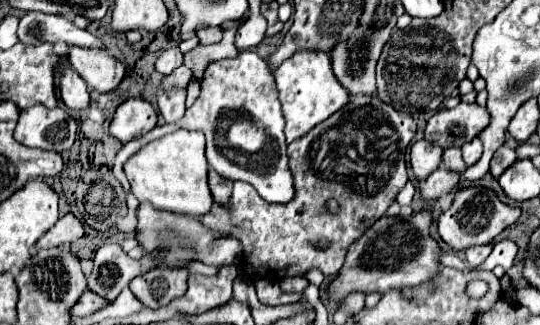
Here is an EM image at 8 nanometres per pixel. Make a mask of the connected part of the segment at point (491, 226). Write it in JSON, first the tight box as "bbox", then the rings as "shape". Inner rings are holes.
{"bbox":[439,187,521,251],"shape":[[[465,187],[455,193],[451,209],[439,217],[439,235],[449,247],[457,251],[465,251],[473,245],[491,243],[505,227],[513,225],[519,217],[521,217],[521,209],[503,203],[493,189]]]}

